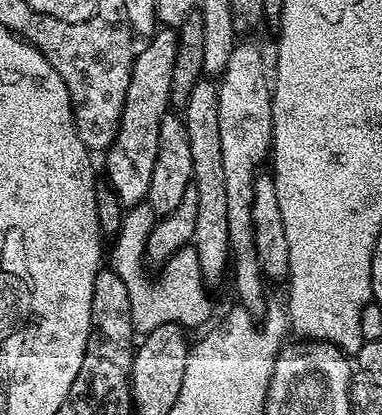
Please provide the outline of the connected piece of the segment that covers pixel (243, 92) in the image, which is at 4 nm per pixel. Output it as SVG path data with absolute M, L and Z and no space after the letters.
M251 40L240 41L233 48L233 56L229 56L229 64L225 64L221 77L218 79L219 103L217 116L221 120L221 161L225 163L225 196L229 203L229 242L233 255L233 274L235 270L235 294L239 297L238 305L249 311L253 316L259 316L268 309L267 298L263 295L265 275L259 268L259 257L255 251L255 237L251 227L251 205L253 204L253 184L257 177L259 165L268 161L273 150L271 133L273 120L271 119L271 91L269 70L263 67L263 54L254 46Z

